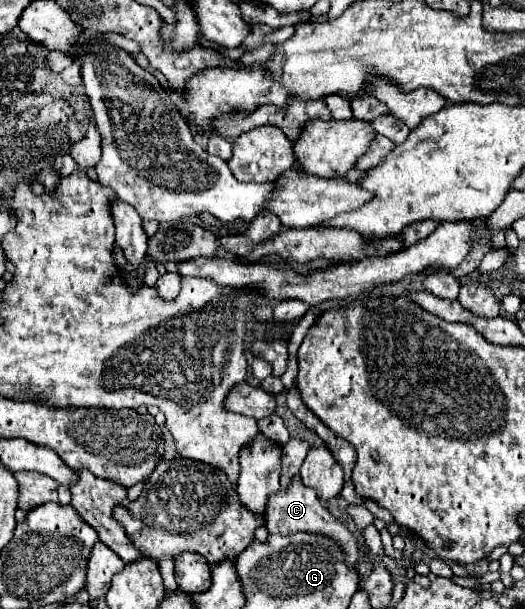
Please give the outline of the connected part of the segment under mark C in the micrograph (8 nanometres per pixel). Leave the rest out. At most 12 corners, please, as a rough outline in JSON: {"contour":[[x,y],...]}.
{"contour":[[296,474],[268,498],[270,534],[320,532],[356,566],[358,542]]}

